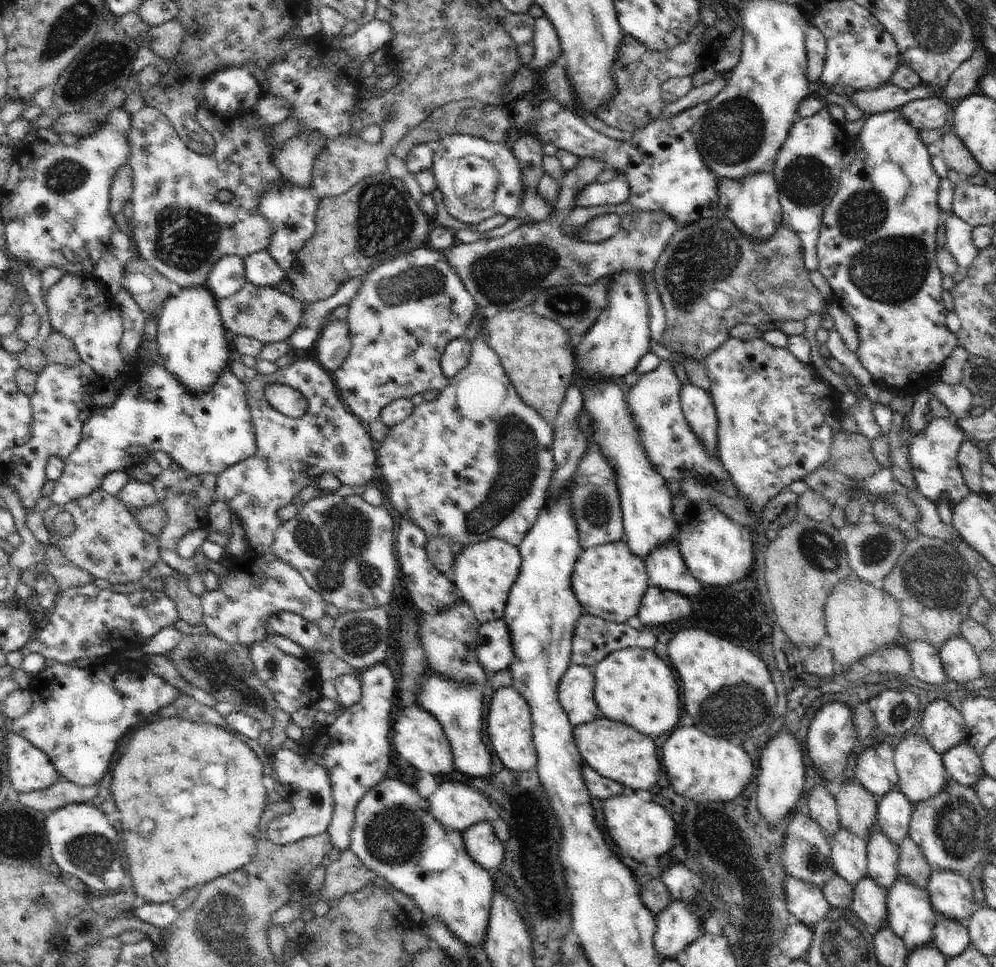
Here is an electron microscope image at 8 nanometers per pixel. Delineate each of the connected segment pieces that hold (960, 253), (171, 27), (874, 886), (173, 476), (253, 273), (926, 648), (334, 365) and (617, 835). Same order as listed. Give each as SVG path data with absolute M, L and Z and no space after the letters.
M952 210L942 212L942 217L946 234L945 248L952 253L959 266L968 268L979 255L979 250L973 243L973 226Z
M176 19L150 27L147 34L151 37L151 49L154 54L164 60L174 59L179 54L184 31L184 26Z
M868 874L854 886L853 901L849 908L859 922L865 922L873 935L887 924L888 894L889 891Z
M171 467L164 469L153 482L156 491L157 502L164 507L168 520L164 530L157 536L160 543L160 550L163 562L177 571L182 571L185 575L194 574L198 566L180 558L177 548L178 543L188 532L196 529L206 528L209 508L216 502L215 488L217 485L217 475L214 473L190 474L186 469L180 467L174 470Z
M268 249L247 256L244 262L247 282L261 288L277 287L288 273L273 259Z
M914 639L908 641L904 648L910 655L911 673L914 677L935 686L942 684L942 682L948 682L940 658L939 646L930 644L926 639Z
M346 321L325 324L315 344L316 360L324 369L335 371L346 360L351 349L351 334Z
M634 792L633 794L622 793L620 796L605 800L603 808L606 832L618 844L618 848L626 850L626 854L636 862L654 862L672 850L676 824L663 806L654 801L645 802Z

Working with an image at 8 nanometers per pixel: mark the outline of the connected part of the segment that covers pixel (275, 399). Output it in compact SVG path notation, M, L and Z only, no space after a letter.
M270 383L263 388L263 395L280 414L290 418L300 418L307 411L304 395L291 386L282 383Z

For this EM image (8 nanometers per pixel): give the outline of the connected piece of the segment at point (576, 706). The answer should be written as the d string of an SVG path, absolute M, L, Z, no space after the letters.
M584 665L569 666L559 682L559 701L574 729L600 715L593 693L593 670Z

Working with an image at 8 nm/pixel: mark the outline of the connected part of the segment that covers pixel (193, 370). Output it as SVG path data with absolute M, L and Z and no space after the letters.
M204 285L183 288L177 295L170 295L163 304L155 339L158 350L166 370L176 375L191 394L205 393L219 379L226 364L230 364L234 355L228 350L226 329L218 300Z

